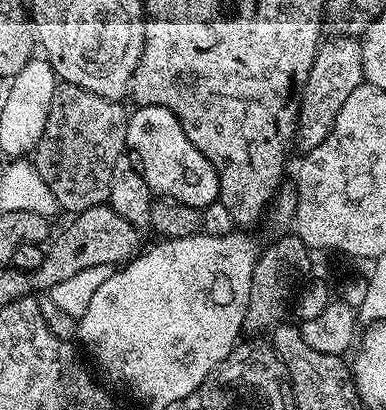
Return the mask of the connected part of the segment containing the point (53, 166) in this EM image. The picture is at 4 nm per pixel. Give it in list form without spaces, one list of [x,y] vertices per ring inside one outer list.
[[[70,82],[58,85],[55,100],[51,100],[51,108],[47,112],[47,128],[43,128],[43,136],[31,155],[31,161],[39,176],[43,176],[43,184],[51,188],[51,196],[55,196],[62,211],[70,210],[70,215],[76,216],[87,208],[108,203],[115,160],[119,160],[119,156],[127,150],[129,114],[123,107],[121,102],[95,96],[95,92],[87,92],[87,88],[79,88]]]

